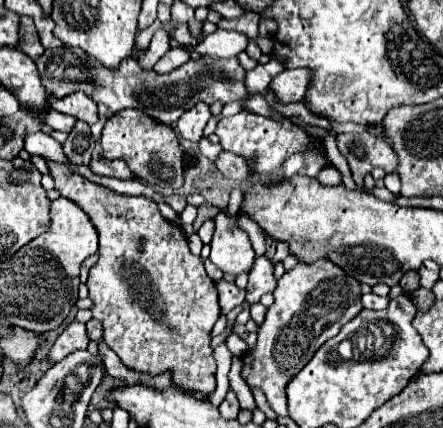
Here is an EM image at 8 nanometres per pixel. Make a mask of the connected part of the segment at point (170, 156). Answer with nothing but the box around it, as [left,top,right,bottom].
[100,109,184,189]

